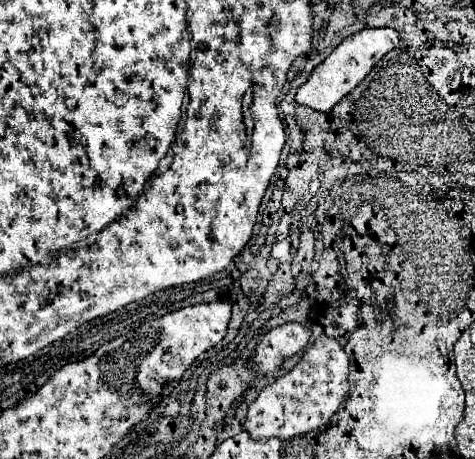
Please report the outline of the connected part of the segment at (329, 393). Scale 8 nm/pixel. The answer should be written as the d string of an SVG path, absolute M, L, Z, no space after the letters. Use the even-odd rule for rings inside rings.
M327 335L317 337L311 347L303 349L299 363L269 383L249 405L245 431L251 435L251 439L267 441L271 437L291 439L323 427L347 397L347 367L349 359L339 341Z

